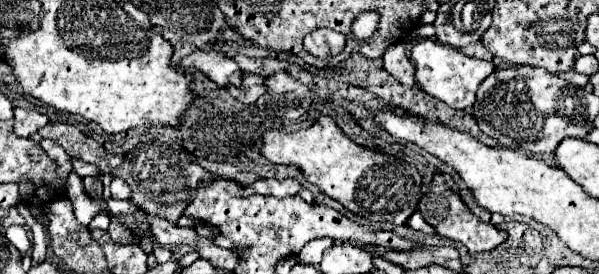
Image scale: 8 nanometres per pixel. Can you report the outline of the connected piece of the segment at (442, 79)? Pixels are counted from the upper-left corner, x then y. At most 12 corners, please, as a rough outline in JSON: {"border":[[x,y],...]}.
{"border":[[432,39],[416,41],[420,89],[452,109],[472,107],[494,63]]}

